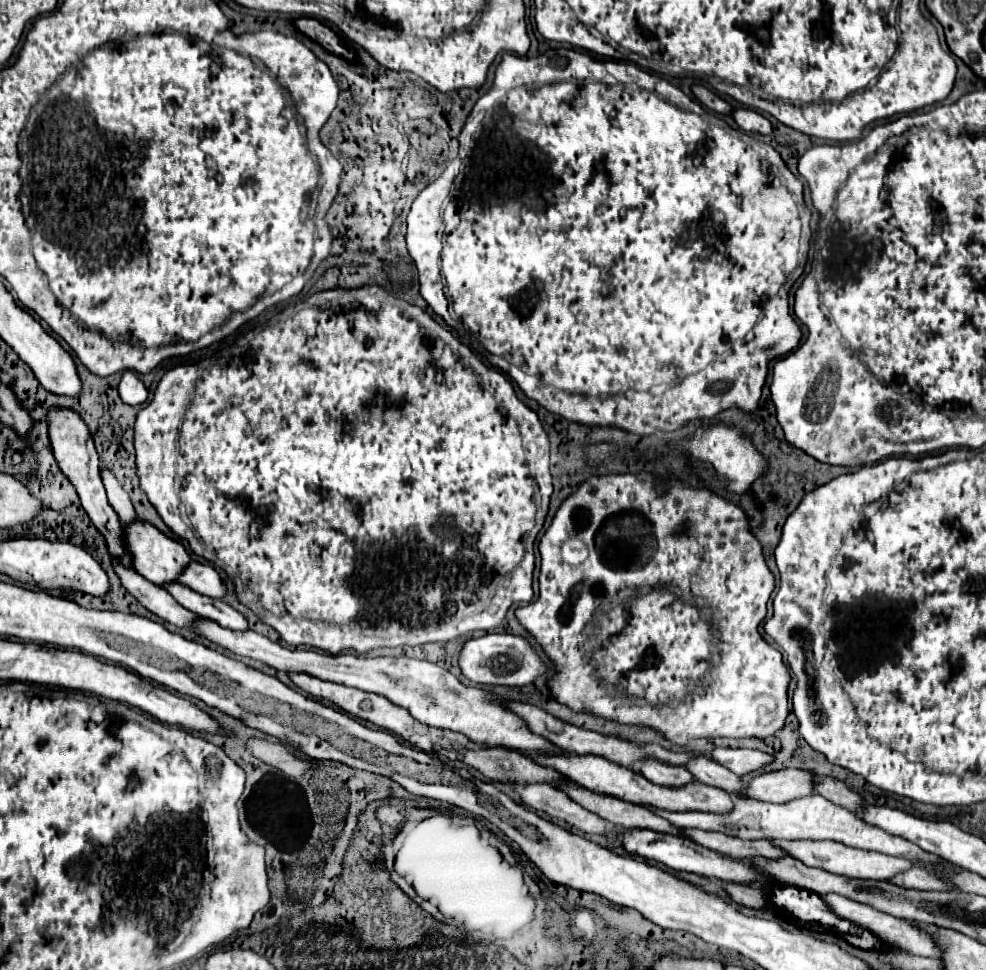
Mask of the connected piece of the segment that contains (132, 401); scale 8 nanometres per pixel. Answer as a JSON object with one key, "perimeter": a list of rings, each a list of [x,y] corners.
{"perimeter":[[[125,371],[123,379],[119,383],[119,395],[127,405],[141,405],[147,401],[145,385],[131,371]]]}

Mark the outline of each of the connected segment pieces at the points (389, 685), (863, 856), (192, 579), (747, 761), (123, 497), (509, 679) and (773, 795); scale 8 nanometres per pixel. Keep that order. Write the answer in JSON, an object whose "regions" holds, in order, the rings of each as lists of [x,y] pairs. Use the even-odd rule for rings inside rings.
{"regions":[[[[199,621],[199,631],[209,641],[229,649],[235,655],[257,659],[277,671],[285,673],[307,673],[313,677],[321,677],[331,683],[343,683],[349,687],[357,687],[361,691],[371,691],[377,695],[387,697],[395,705],[405,707],[417,721],[443,727],[451,731],[459,731],[467,735],[475,743],[487,745],[503,745],[503,747],[517,747],[517,749],[543,749],[547,753],[555,753],[555,745],[547,739],[531,733],[527,725],[507,709],[493,703],[495,693],[489,689],[479,687],[465,687],[453,673],[447,669],[419,659],[409,657],[355,657],[355,655],[325,655],[317,651],[301,651],[301,649],[285,649],[279,643],[269,641],[267,637],[255,631],[229,631],[221,629],[215,621]]],[[[803,839],[803,841],[771,841],[771,845],[783,849],[787,855],[791,855],[793,859],[803,861],[803,865],[809,867],[819,867],[825,869],[829,873],[835,875],[845,875],[851,879],[889,879],[893,875],[897,875],[899,871],[905,871],[911,867],[911,861],[901,859],[901,857],[891,857],[891,855],[883,855],[879,851],[865,851],[865,849],[853,849],[847,847],[843,843],[837,841],[811,841],[811,839]]],[[[193,561],[183,575],[179,577],[181,585],[187,585],[189,589],[195,589],[197,593],[203,593],[205,597],[215,597],[215,599],[225,599],[227,587],[219,573],[211,565],[203,565]]],[[[715,747],[711,753],[711,759],[715,759],[719,765],[727,767],[735,775],[743,777],[745,773],[757,771],[759,767],[771,763],[771,755],[753,751],[753,749],[731,749],[731,747]]],[[[103,469],[101,471],[101,479],[103,479],[103,485],[105,485],[105,491],[107,491],[107,499],[109,499],[109,505],[115,509],[115,513],[119,515],[119,521],[123,525],[129,525],[137,519],[137,513],[131,505],[131,499],[129,495],[123,491],[123,487],[117,483],[115,475],[109,471],[109,469]]],[[[489,633],[479,639],[471,639],[463,645],[459,655],[461,671],[467,679],[481,685],[507,685],[521,687],[533,683],[537,677],[549,673],[549,665],[539,657],[539,653],[519,635],[497,635]]],[[[781,769],[751,777],[739,793],[749,799],[787,803],[799,797],[807,797],[809,793],[813,793],[811,787],[813,787],[811,773],[801,769]]]]}

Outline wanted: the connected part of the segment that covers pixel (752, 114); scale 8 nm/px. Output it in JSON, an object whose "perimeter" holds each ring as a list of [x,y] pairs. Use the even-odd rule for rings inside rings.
{"perimeter":[[[735,109],[733,117],[735,117],[737,125],[747,133],[757,133],[757,135],[771,135],[773,133],[771,121],[753,109]]]}

